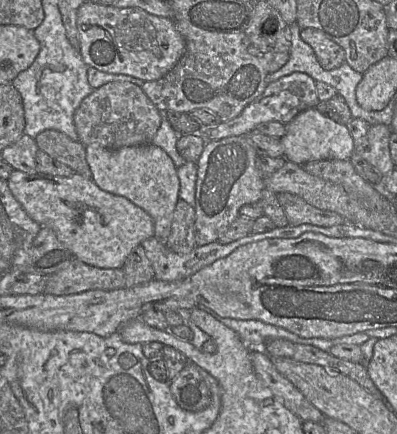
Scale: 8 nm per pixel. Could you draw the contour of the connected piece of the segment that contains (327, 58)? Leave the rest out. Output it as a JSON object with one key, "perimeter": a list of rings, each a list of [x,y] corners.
{"perimeter":[[[314,28],[300,30],[300,38],[314,50],[316,58],[324,70],[340,67],[345,61],[342,47]]]}

